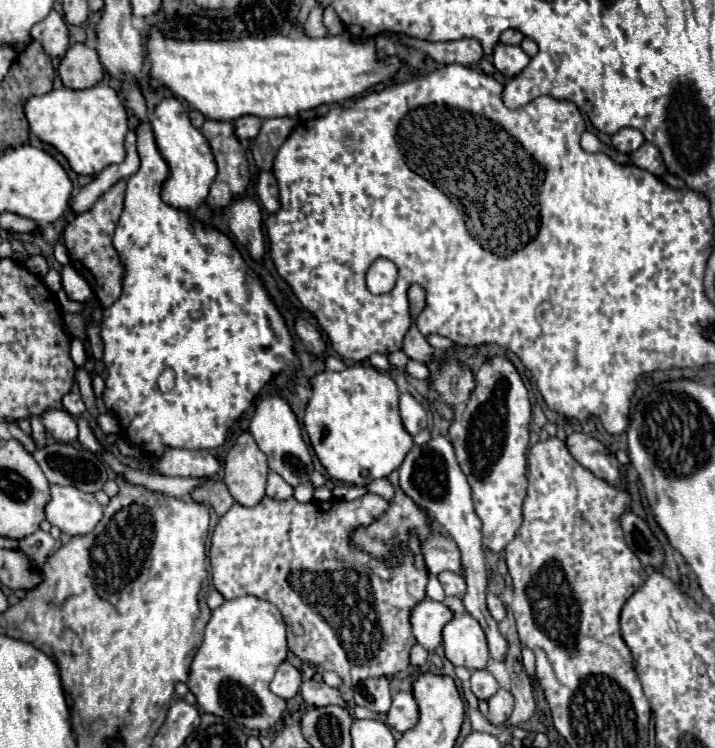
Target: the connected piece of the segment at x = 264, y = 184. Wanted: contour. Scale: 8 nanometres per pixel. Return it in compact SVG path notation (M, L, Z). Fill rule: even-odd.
M260 172L260 176L258 176L258 198L260 198L262 206L264 206L270 214L280 208L278 184L276 184L272 172Z

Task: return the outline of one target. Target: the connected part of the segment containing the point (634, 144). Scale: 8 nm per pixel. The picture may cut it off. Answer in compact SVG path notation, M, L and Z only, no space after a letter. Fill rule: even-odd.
M622 128L612 136L612 146L622 154L636 152L642 144L644 144L644 136L636 128Z

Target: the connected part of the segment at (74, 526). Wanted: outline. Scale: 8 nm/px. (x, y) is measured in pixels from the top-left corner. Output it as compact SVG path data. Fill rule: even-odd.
M50 486L46 520L70 536L88 534L102 518L102 506L92 494L70 486Z

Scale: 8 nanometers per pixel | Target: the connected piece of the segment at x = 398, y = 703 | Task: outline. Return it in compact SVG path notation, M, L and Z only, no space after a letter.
M398 692L392 698L392 706L388 712L388 726L398 732L408 732L418 724L418 702L410 692Z

